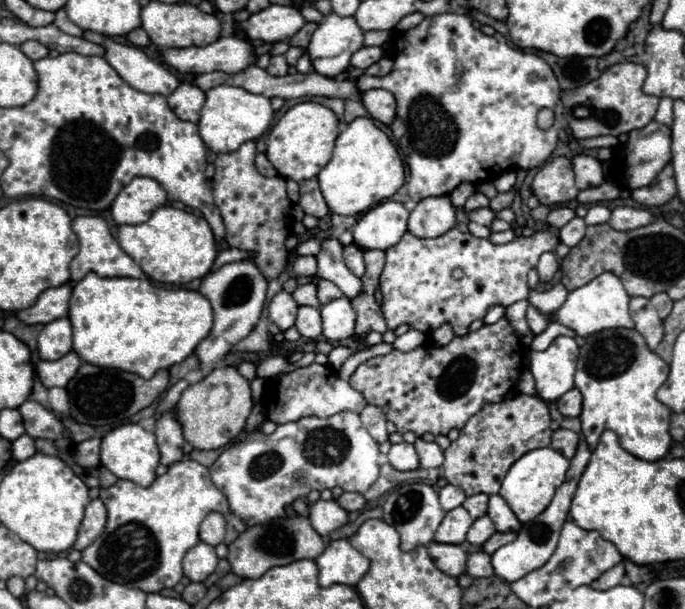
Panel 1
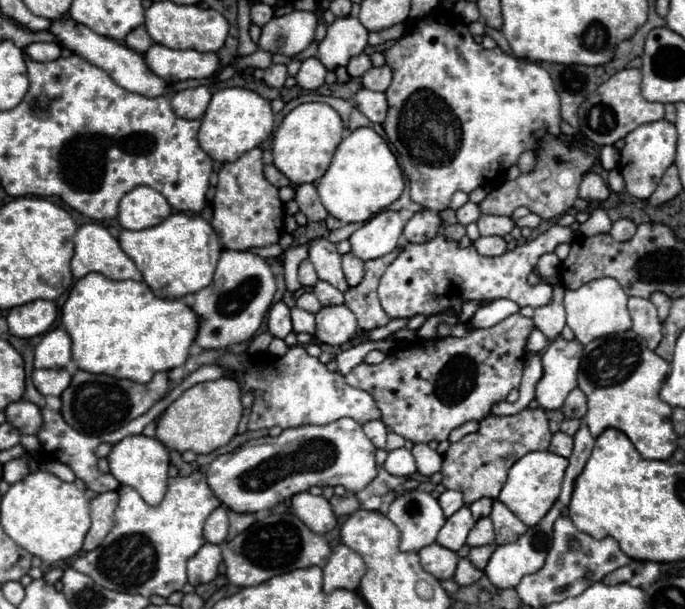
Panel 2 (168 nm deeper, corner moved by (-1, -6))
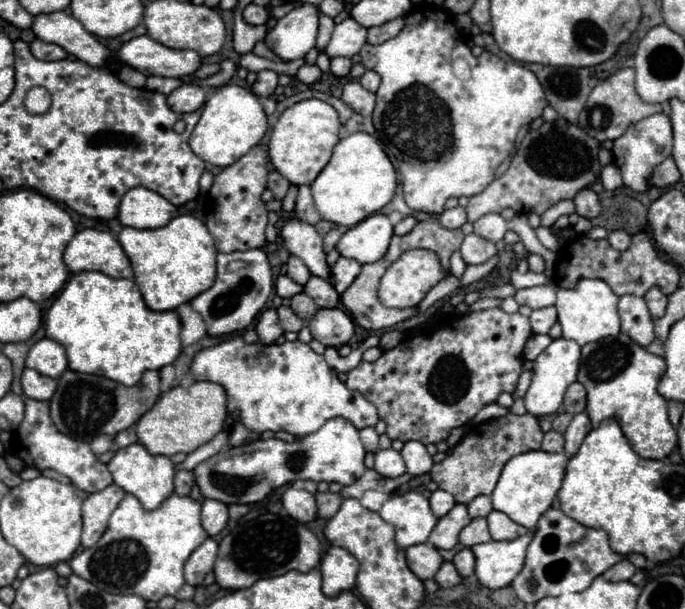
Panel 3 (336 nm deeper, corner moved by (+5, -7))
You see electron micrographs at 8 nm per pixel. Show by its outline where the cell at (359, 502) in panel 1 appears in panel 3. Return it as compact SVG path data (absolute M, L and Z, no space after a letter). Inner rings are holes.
M326 491L326 493L316 493L318 517L322 517L322 519L334 517L336 511L340 509L342 501L344 501L344 499L342 499L342 495L338 495L338 493L330 493L330 491Z

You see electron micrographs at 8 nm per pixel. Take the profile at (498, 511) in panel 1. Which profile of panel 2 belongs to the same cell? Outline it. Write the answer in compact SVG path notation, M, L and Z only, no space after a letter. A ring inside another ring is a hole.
M494 500L494 508L492 508L492 514L490 514L492 522L494 522L494 530L496 530L496 544L508 544L508 542L514 542L518 540L526 530L528 526L516 518L502 502Z

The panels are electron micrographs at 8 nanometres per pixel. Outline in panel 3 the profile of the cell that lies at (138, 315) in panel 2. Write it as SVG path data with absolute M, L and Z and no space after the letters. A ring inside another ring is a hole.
M100 271L72 275L48 309L44 327L46 337L64 345L72 371L108 377L122 385L136 385L144 371L174 363L182 351L182 323L176 311L148 309L132 279L112 279Z

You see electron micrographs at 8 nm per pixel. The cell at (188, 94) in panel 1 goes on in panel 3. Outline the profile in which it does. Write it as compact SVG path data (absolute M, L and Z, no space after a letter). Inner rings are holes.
M180 85L176 91L168 95L168 105L176 113L192 113L198 111L206 101L206 93L198 85Z

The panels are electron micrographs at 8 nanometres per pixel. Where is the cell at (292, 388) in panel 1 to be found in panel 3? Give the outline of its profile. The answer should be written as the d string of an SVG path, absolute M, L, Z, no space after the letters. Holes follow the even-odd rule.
M242 337L226 339L214 347L202 349L196 353L190 369L194 381L214 381L220 383L226 389L228 395L228 411L240 411L242 425L252 433L262 431L288 431L296 437L308 435L312 431L318 431L328 419L332 417L344 417L354 423L356 429L374 427L380 417L376 407L358 391L348 389L326 365L324 357L314 353L310 345L302 341L286 341L282 345L262 345L262 343L244 343Z

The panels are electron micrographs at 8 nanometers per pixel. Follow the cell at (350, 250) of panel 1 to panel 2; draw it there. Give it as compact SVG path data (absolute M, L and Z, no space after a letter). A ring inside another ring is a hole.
M352 252L342 256L342 270L344 270L348 286L356 286L364 278L364 262L356 258Z

